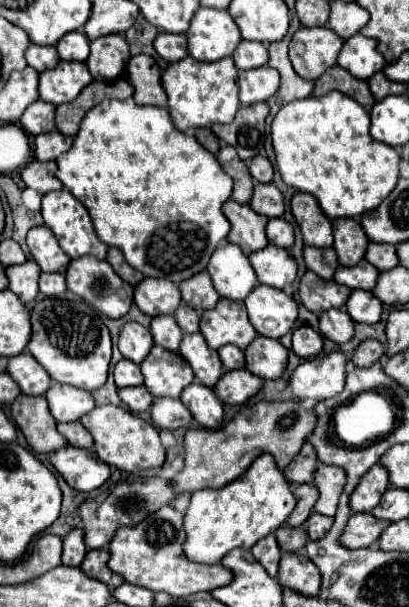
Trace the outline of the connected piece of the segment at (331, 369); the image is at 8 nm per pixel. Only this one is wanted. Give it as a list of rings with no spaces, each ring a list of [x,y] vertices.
[[[343,352],[319,354],[301,362],[289,378],[291,398],[303,402],[337,396],[345,386],[345,364],[347,356]]]

